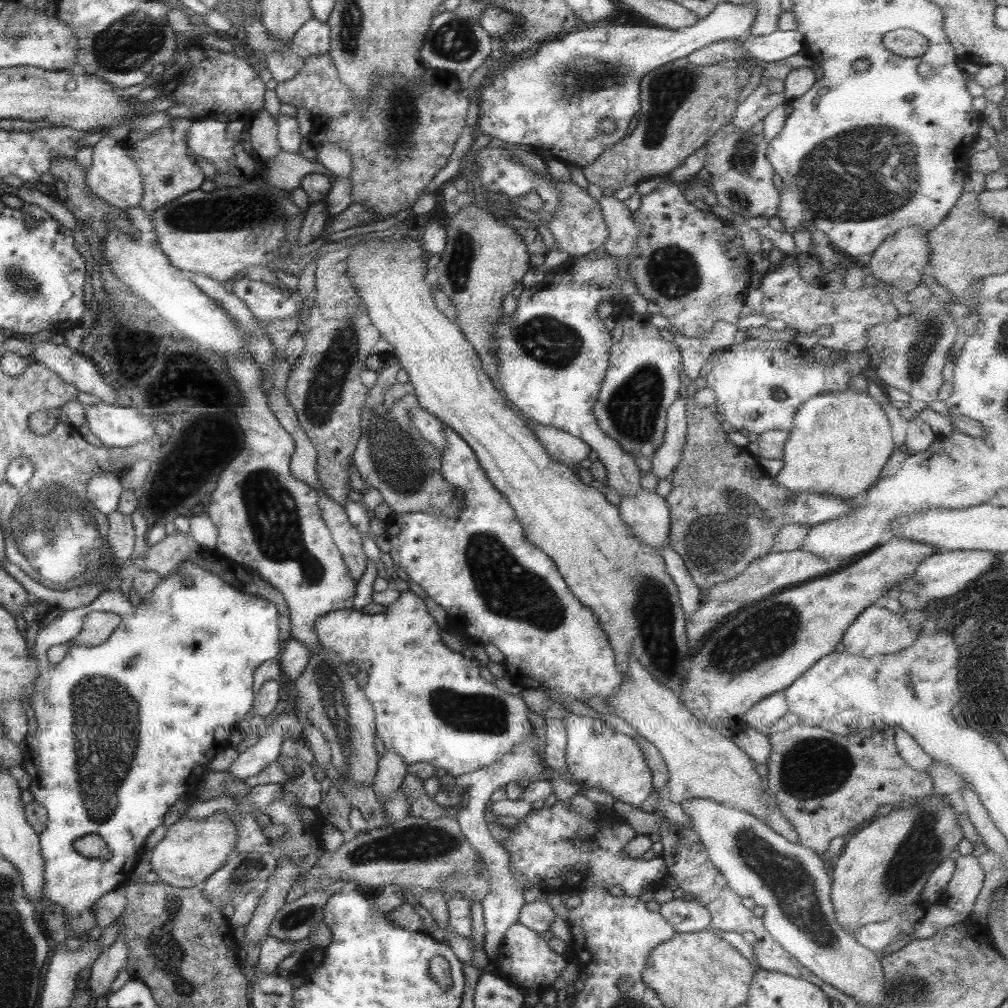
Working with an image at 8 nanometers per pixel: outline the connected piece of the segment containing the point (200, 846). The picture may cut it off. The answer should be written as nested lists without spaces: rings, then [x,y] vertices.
[[[216,812],[204,819],[182,818],[167,828],[166,835],[154,847],[150,854],[152,872],[156,872],[163,883],[178,888],[192,888],[204,884],[205,880],[216,872],[228,860],[238,840],[238,829],[228,813]]]

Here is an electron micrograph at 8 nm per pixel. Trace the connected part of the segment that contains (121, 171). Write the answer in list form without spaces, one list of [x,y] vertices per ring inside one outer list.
[[[104,135],[94,146],[92,164],[82,170],[85,175],[85,187],[90,189],[89,192],[96,198],[100,198],[102,202],[122,211],[139,207],[142,193],[144,193],[142,174],[120,141]]]

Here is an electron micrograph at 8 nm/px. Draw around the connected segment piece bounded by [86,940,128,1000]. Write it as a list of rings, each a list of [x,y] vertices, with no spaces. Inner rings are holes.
[[[116,940],[108,950],[101,951],[98,958],[90,964],[87,974],[88,991],[95,997],[110,994],[110,986],[114,979],[126,966],[126,954],[128,954],[128,945],[126,941]]]

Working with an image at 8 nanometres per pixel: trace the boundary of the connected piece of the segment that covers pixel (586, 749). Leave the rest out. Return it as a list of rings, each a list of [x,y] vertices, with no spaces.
[[[567,713],[563,720],[567,730],[565,762],[567,771],[582,790],[600,788],[616,800],[640,807],[654,794],[653,775],[646,765],[638,742],[629,735],[615,732],[600,719]]]

